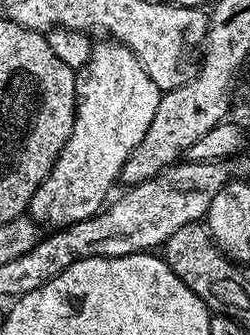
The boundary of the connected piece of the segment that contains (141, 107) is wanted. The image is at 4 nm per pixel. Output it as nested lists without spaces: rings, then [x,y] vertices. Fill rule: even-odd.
[[[97,43],[88,63],[79,69],[76,77],[76,117],[70,130],[70,138],[60,151],[50,174],[41,182],[34,198],[28,203],[27,215],[31,216],[37,225],[55,230],[68,228],[74,222],[82,222],[101,211],[109,199],[108,191],[114,186],[117,187],[126,158],[130,158],[130,154],[142,142],[146,130],[150,130],[150,122],[154,118],[154,110],[158,110],[161,95],[160,88],[154,86],[154,81],[150,74],[146,74],[142,62],[138,62],[136,55],[125,44]]]

